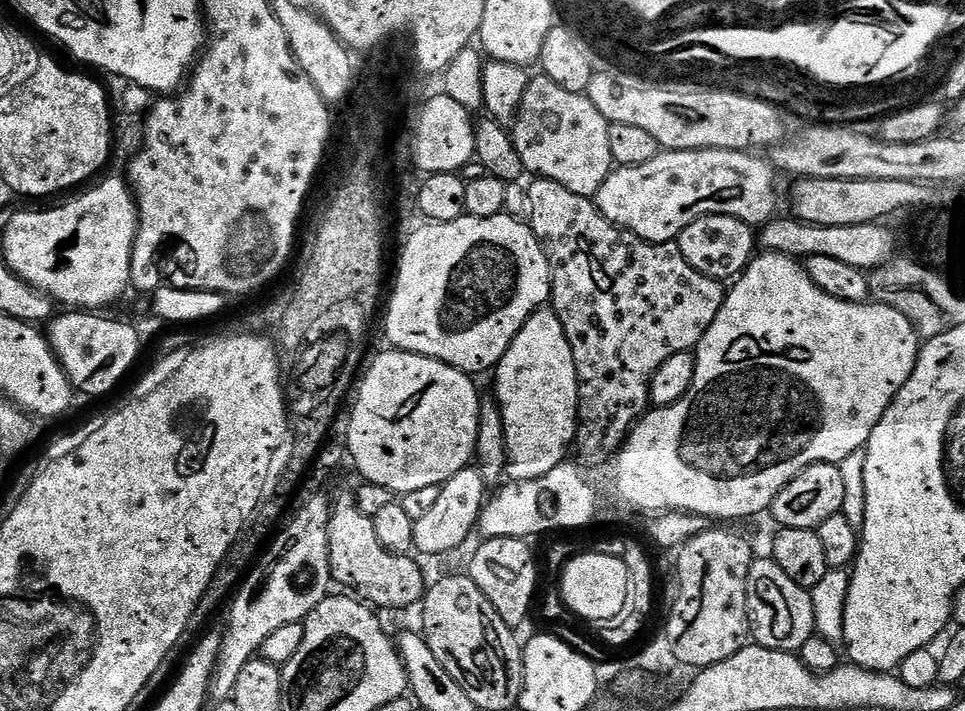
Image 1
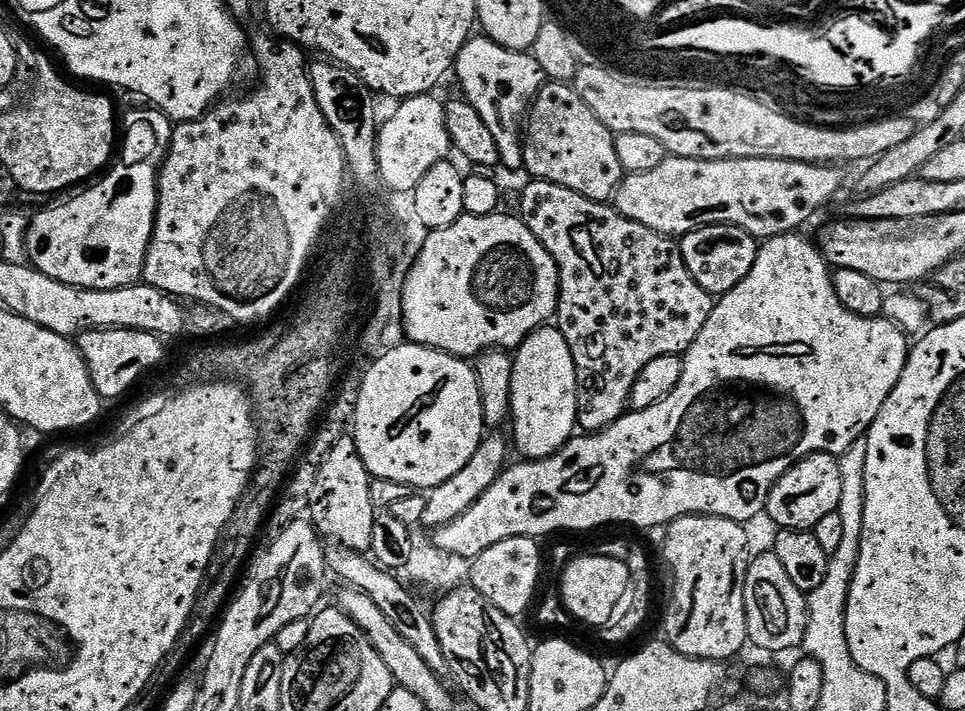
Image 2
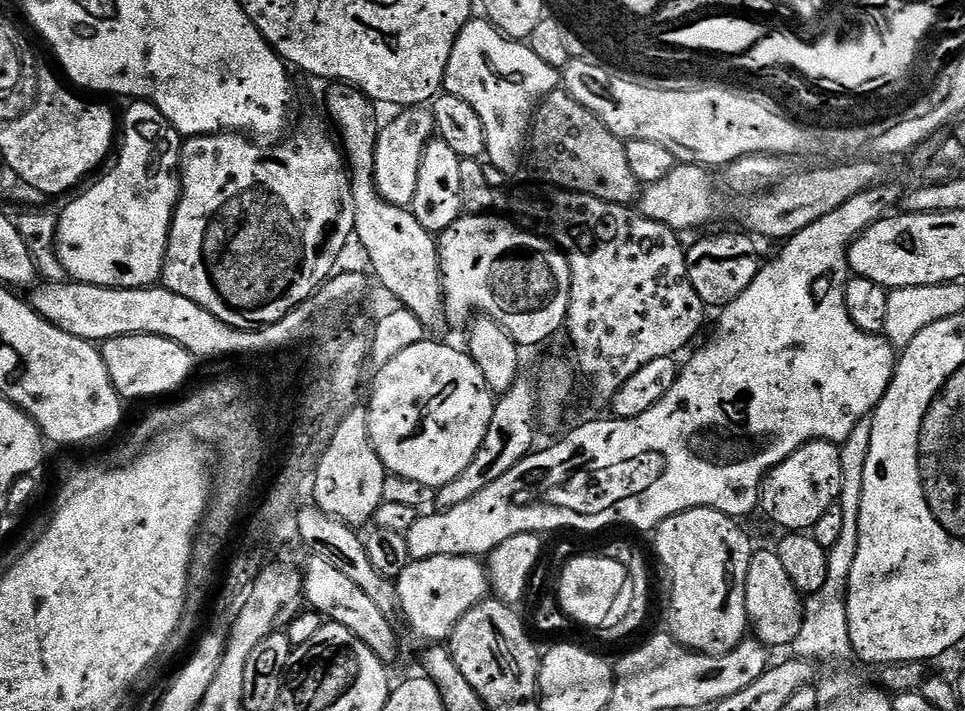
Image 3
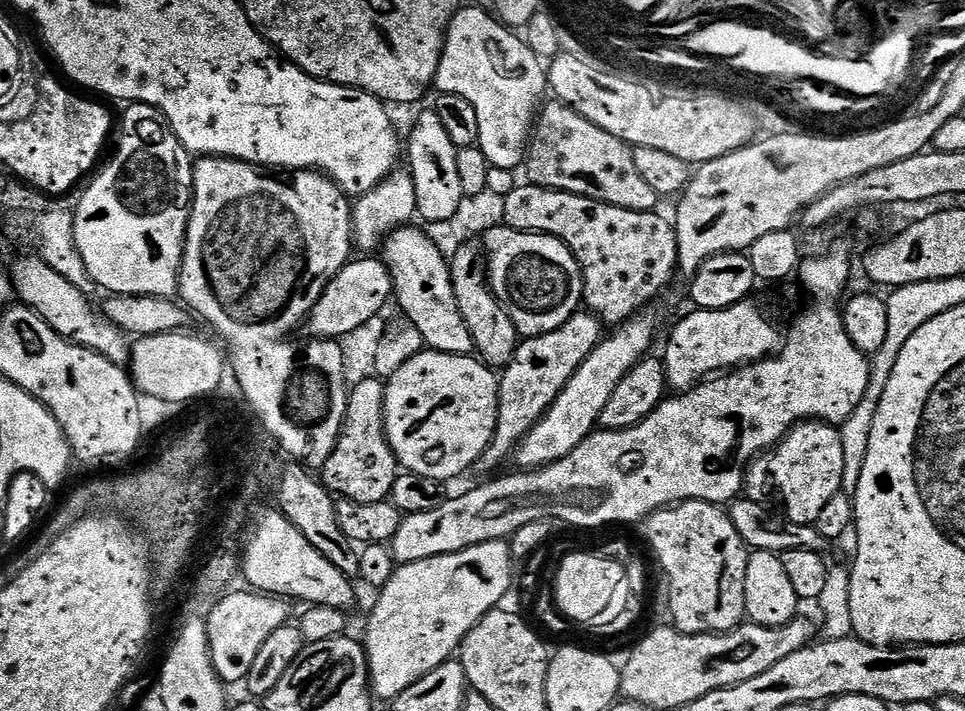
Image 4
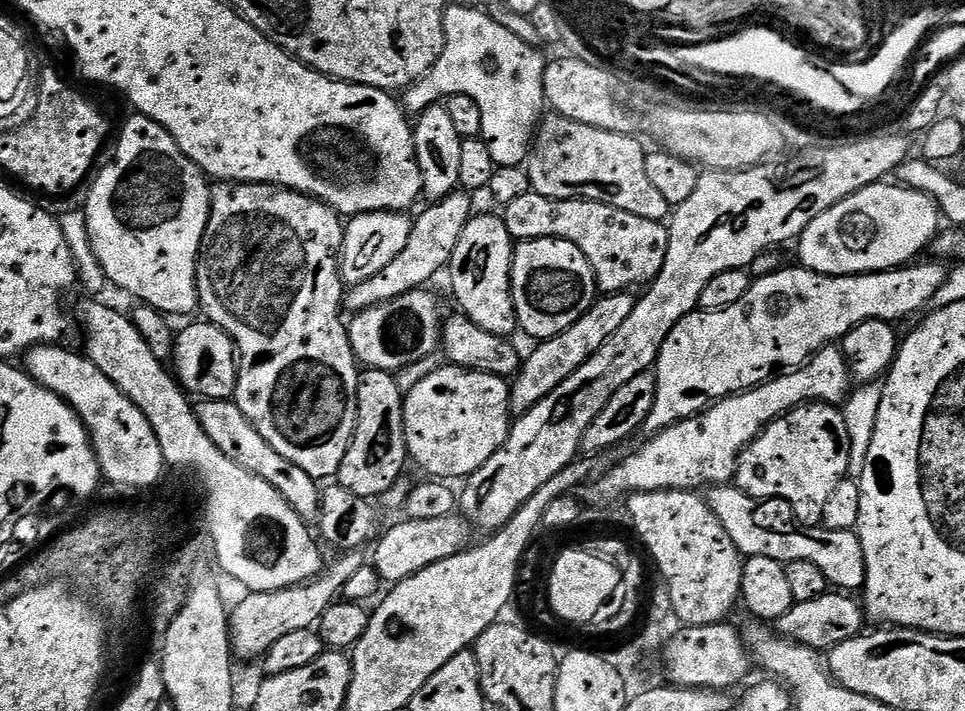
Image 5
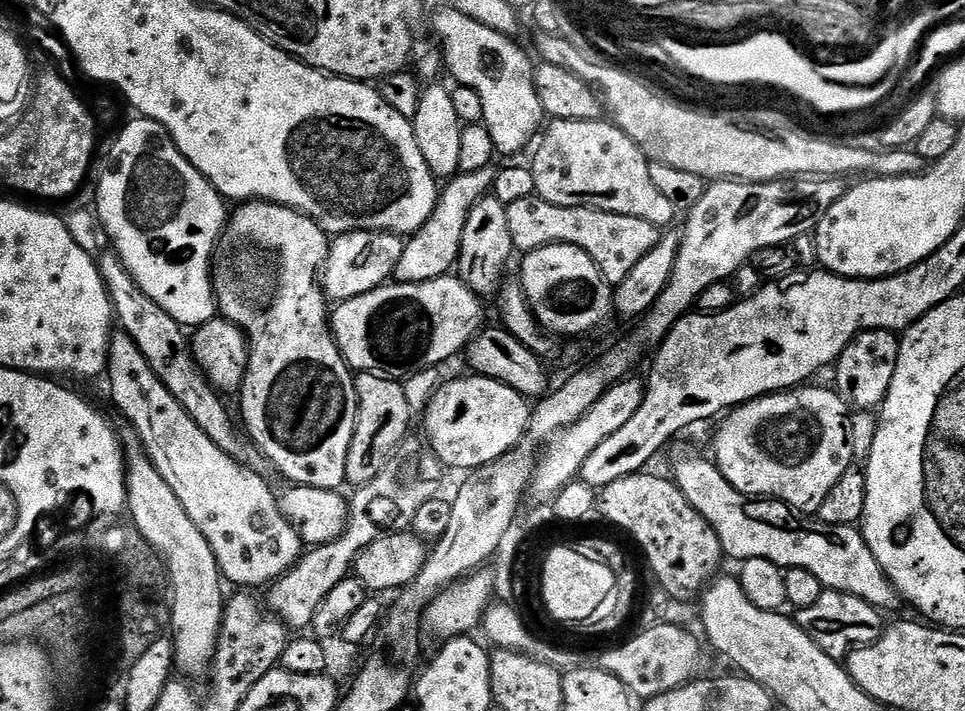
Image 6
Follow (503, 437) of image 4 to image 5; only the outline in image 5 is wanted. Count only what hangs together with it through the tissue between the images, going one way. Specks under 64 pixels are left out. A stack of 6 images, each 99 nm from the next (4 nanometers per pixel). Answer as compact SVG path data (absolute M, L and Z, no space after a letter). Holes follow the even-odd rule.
M631 291L605 295L597 299L592 308L586 310L578 322L574 322L574 326L562 330L562 334L551 336L549 340L539 341L535 345L536 349L523 357L520 369L511 381L511 411L516 414L526 413L535 404L542 402L550 390L558 390L558 386L562 386L562 382L566 382L566 378L570 378L570 374L587 362L608 341L610 334L614 334L614 330L618 330L618 326L630 318L630 310L634 310L637 301L637 297L632 295Z

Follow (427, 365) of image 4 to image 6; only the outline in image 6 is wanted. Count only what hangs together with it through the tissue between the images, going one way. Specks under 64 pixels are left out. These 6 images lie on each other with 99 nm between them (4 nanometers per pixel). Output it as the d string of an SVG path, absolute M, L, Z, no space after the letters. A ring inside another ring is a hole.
M467 375L460 376L457 380L445 379L429 398L428 407L422 413L424 432L428 435L427 447L432 448L441 464L449 469L468 468L467 470L475 470L493 464L494 461L502 458L507 452L511 452L520 443L532 417L529 401L517 389L512 389L502 381L491 380L486 376Z

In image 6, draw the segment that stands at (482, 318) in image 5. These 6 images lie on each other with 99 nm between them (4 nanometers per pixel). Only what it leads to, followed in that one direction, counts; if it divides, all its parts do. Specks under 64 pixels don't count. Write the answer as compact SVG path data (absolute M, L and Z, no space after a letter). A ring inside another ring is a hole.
M491 194L484 196L470 210L466 218L466 230L462 234L462 246L458 261L458 275L471 292L481 298L495 297L505 283L504 267L514 256L510 225L506 223L508 205L498 202Z

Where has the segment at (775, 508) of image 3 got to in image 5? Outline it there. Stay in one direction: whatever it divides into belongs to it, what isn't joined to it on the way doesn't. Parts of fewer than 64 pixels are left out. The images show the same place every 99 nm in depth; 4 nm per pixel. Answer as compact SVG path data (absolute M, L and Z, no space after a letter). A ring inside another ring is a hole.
M801 404L799 408L791 408L785 412L783 416L779 416L767 424L751 442L744 447L736 461L736 475L734 477L735 487L742 489L746 495L754 497L756 500L785 500L794 510L794 514L798 518L800 524L810 524L813 526L820 524L822 518L822 509L826 507L826 502L830 498L830 494L837 488L838 482L842 482L848 475L848 463L850 462L850 434L846 434L846 418L843 411L839 407L830 404Z

